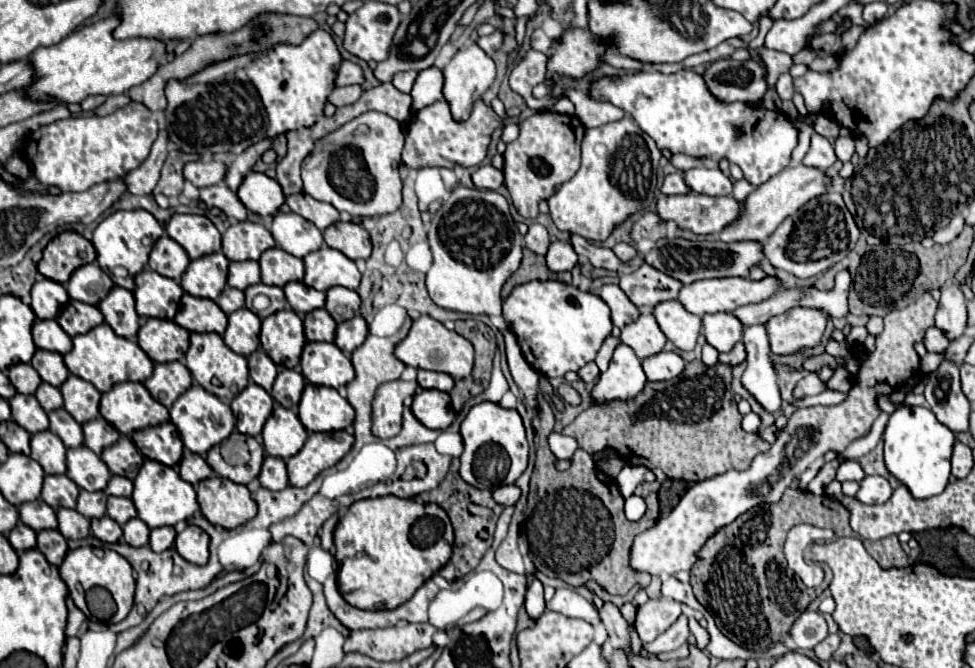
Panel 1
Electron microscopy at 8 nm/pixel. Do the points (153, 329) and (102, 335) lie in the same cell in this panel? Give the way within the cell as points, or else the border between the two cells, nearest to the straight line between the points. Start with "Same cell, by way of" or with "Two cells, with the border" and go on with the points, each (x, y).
Two cells, with the border (136, 340), (137, 343), (140, 345), (140, 348), (143, 348), (144, 352), (146, 352), (146, 354), (148, 354), (148, 356), (155, 363)

